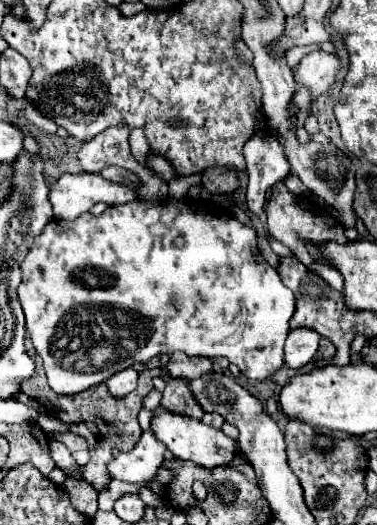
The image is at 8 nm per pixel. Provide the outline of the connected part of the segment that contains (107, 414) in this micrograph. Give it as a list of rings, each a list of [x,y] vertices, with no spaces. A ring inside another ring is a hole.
[[[26,339],[26,351],[28,351],[28,355],[34,359],[34,363],[36,363],[34,375],[20,385],[20,389],[22,389],[28,397],[36,399],[40,405],[44,405],[44,407],[48,409],[48,413],[50,413],[52,417],[62,419],[64,423],[80,423],[80,421],[86,421],[84,417],[88,417],[88,415],[94,417],[94,421],[96,421],[96,425],[98,425],[98,429],[100,429],[100,438],[95,448],[90,451],[90,461],[88,461],[86,467],[82,469],[82,475],[84,475],[84,479],[86,479],[88,483],[94,485],[94,489],[106,489],[108,483],[110,483],[110,477],[108,477],[108,473],[106,473],[106,465],[108,465],[108,461],[112,459],[112,449],[114,447],[118,447],[120,451],[130,451],[130,449],[134,449],[134,445],[136,445],[136,441],[138,441],[138,433],[140,433],[140,425],[138,425],[136,413],[142,409],[144,397],[152,391],[152,379],[154,379],[154,375],[160,377],[160,379],[164,379],[164,381],[172,379],[172,377],[168,377],[168,369],[166,369],[166,367],[158,367],[158,369],[142,371],[140,377],[138,377],[138,387],[136,387],[130,395],[126,395],[124,399],[112,399],[112,395],[108,395],[108,389],[106,389],[104,383],[102,383],[102,385],[96,385],[96,387],[90,387],[90,389],[86,389],[86,391],[78,393],[78,395],[58,395],[58,393],[54,393],[54,391],[48,387],[46,375],[44,375],[42,363],[40,363],[40,357],[36,355],[34,345],[32,345],[30,339]]]

